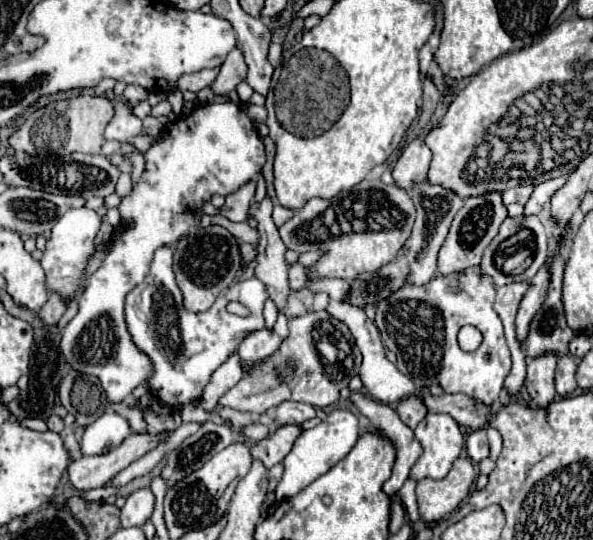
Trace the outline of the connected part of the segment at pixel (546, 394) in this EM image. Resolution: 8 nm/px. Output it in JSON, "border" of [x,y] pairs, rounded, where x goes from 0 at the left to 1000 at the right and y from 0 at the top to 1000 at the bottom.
{"border":[[[919,654],[912,661],[889,665],[889,702],[885,717],[902,746],[922,754],[936,739],[936,680],[939,680],[939,654]]]}

